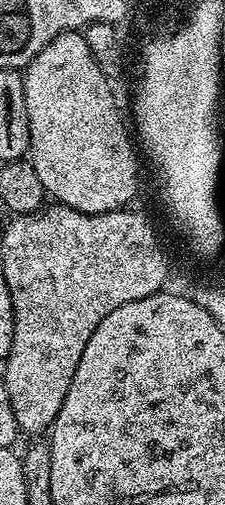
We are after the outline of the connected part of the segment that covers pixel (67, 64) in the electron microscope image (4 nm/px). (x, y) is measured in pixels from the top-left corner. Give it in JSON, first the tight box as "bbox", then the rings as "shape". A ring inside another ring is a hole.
{"bbox":[23,33,136,214],"shape":[[[83,33],[59,34],[23,71],[26,92],[26,116],[30,128],[28,154],[42,188],[49,199],[78,212],[101,214],[123,210],[136,194],[136,158],[132,155],[134,142],[120,123],[122,111],[114,106],[109,79],[98,68]]]}

